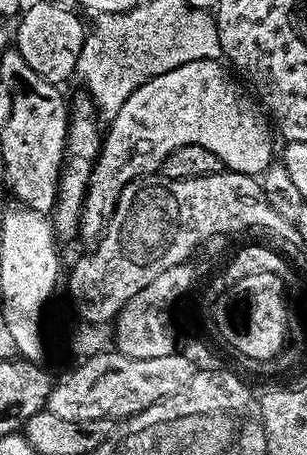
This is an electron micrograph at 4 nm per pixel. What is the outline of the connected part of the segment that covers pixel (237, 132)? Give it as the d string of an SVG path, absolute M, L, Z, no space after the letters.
M217 58L188 61L187 64L180 65L168 73L152 76L148 82L134 90L128 101L124 101L124 105L120 105L120 109L113 112L111 119L114 120L110 123L110 132L105 132L101 151L94 162L90 179L126 179L129 183L133 183L142 176L157 172L168 157L168 153L180 149L180 145L193 143L204 145L204 149L216 153L223 168L239 171L245 175L261 176L272 162L271 124L260 110L259 104L248 94L247 88L245 86L242 88L237 83L239 80L225 66L222 68L218 63L220 62Z

